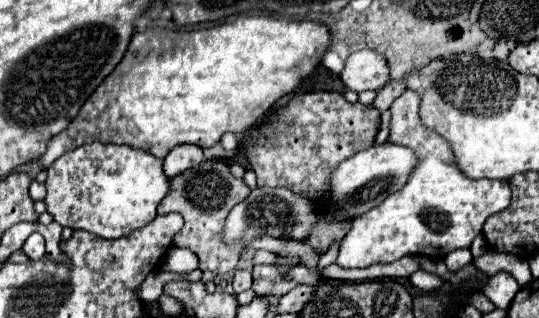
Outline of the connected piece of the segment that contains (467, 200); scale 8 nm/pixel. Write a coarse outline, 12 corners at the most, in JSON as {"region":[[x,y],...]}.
{"region":[[392,102],[394,144],[418,166],[354,220],[340,268],[468,248],[510,204],[506,180],[472,180],[422,124]]}

